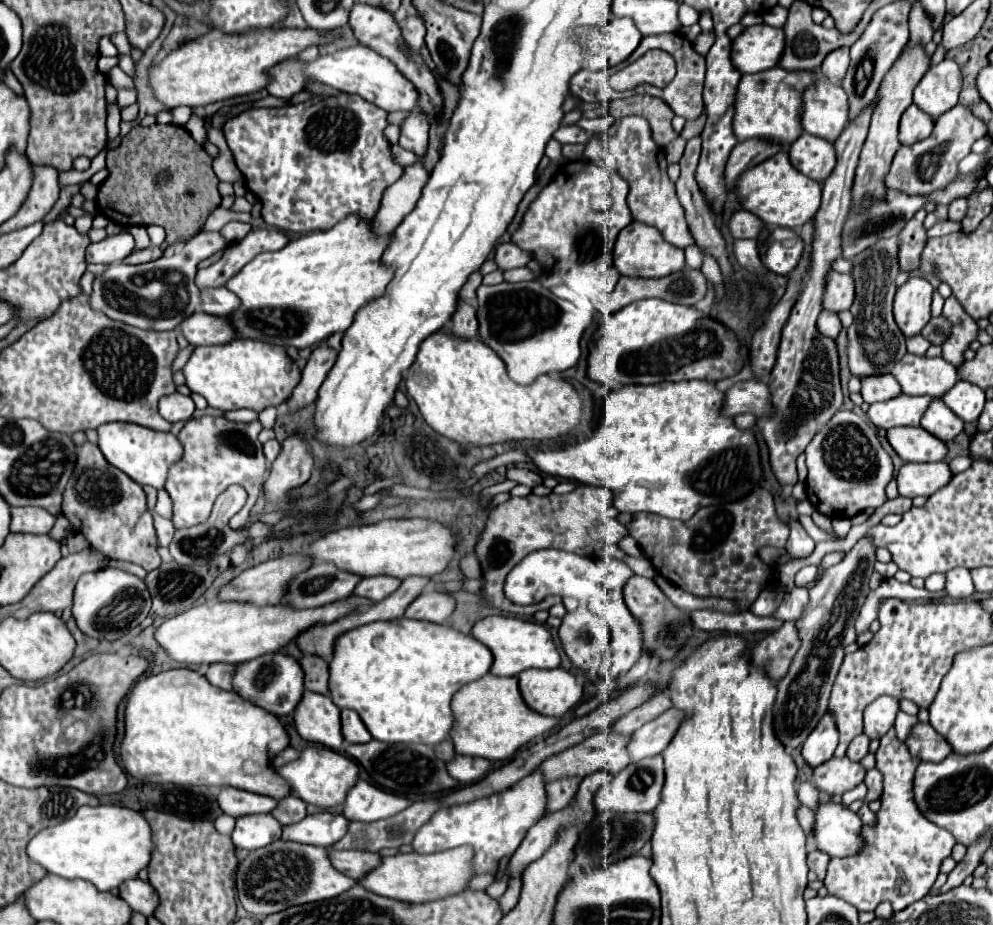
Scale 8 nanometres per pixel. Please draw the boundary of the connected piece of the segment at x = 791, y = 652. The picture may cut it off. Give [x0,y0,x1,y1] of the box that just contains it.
[750,622,800,680]

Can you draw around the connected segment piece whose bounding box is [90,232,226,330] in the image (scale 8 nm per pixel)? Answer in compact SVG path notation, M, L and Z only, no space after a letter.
M200 232L176 248L176 252L148 264L110 264L104 274L94 280L90 306L112 320L142 330L174 330L184 318L200 312L200 290L194 284L198 262L210 258L222 248L226 248L226 242L220 232Z

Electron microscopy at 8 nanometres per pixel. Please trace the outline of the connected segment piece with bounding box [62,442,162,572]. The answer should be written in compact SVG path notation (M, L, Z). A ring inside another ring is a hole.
M86 442L78 450L78 464L64 490L62 512L70 520L72 528L82 532L90 546L102 552L106 558L134 562L148 572L160 568L162 558L158 554L154 516L148 510L142 486L108 464L100 448L92 442Z

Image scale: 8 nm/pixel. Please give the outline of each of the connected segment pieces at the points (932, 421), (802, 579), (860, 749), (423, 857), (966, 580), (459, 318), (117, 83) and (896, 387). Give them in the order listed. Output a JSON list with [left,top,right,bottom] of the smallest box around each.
[[920,398,964,442],[796,566,818,586],[846,734,870,762],[358,846,472,902],[944,570,974,598],[452,300,478,338],[108,66,134,88],[862,374,900,404]]

